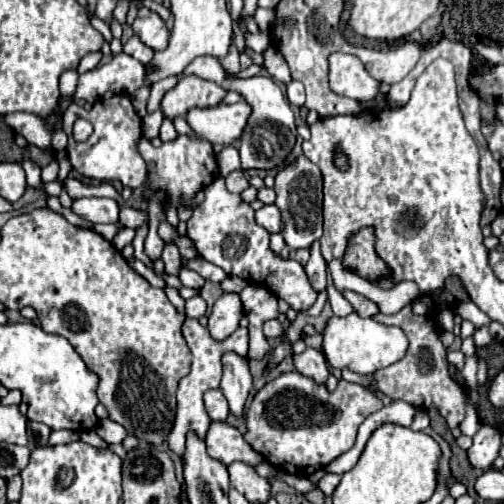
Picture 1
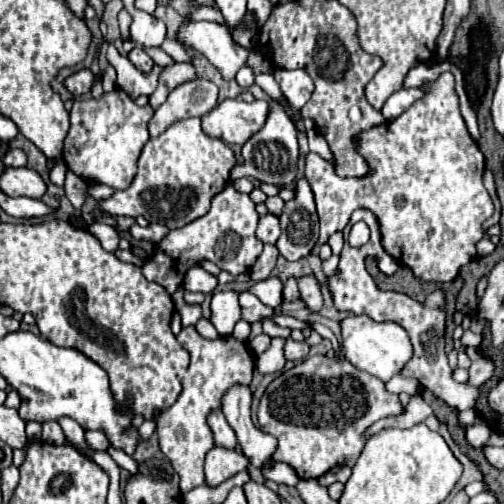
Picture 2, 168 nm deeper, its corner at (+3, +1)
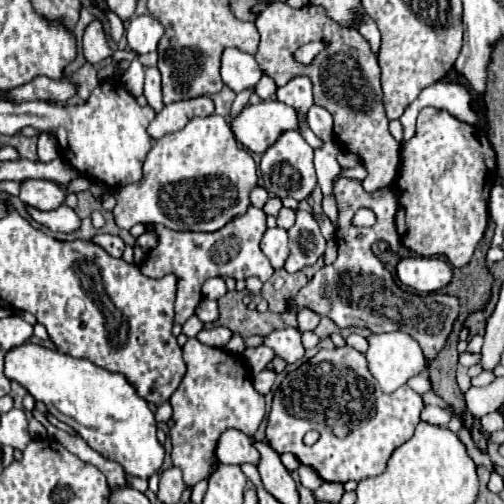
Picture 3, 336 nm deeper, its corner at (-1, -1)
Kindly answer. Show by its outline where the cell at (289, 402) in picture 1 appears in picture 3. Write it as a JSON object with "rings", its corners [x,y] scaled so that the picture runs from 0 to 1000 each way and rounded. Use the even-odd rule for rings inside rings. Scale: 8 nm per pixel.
{"rings":[[[694,687],[635,694],[611,722],[575,738],[544,778],[528,873],[548,897],[575,897],[599,921],[623,929],[647,956],[714,956],[762,937],[774,897],[821,861],[837,810],[833,782],[810,766],[762,782],[734,742],[722,702],[710,694]],[[611,853],[635,857],[635,873],[623,885],[599,881]]]}

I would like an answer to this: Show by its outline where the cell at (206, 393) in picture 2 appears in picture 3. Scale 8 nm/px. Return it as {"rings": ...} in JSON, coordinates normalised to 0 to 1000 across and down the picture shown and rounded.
{"rings":[[[373,671],[373,679],[365,683],[365,714],[369,714],[369,722],[373,722],[373,738],[369,738],[369,746],[365,746],[365,754],[361,754],[361,762],[353,766],[353,774],[345,778],[345,786],[337,790],[337,806],[341,806],[341,813],[345,813],[345,821],[341,821],[341,837],[345,837],[345,841],[337,845],[337,873],[341,873],[341,917],[345,917],[345,925],[353,925],[353,929],[361,933],[361,940],[365,940],[365,956],[369,956],[369,964],[377,964],[377,968],[381,968],[381,964],[389,964],[389,960],[393,960],[397,952],[413,952],[413,944],[417,944],[419,927],[427,917],[421,915],[421,907],[429,909],[427,899],[425,905],[421,905],[421,895],[425,893],[425,889],[429,889],[429,877],[433,877],[433,865],[437,865],[437,861],[440,861],[440,857],[444,857],[448,849],[472,849],[472,853],[480,853],[484,861],[492,861],[492,865],[504,865],[504,857],[512,853],[512,845],[516,845],[516,837],[524,833],[524,821],[528,821],[528,810],[524,810],[524,786],[520,786],[516,778],[508,778],[508,770],[500,766],[500,750],[496,750],[496,742],[488,742],[488,726],[484,726],[484,714],[480,714],[480,710],[476,710],[472,702],[456,702],[456,698],[448,698],[448,694],[440,694],[440,690],[417,690],[417,687],[405,687],[405,683],[397,683],[397,679],[389,675],[389,671]]]}

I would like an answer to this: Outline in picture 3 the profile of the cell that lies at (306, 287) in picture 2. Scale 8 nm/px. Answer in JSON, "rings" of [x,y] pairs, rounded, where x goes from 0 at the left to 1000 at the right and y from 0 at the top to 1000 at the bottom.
{"rings":[[[599,611],[591,619],[591,655],[607,659],[607,655],[623,655],[635,639],[635,627],[627,619],[619,619],[615,611]]]}

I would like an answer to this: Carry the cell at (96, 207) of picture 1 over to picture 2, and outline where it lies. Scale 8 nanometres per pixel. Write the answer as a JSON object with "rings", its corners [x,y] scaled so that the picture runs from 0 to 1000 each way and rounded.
{"rings":[[[373,234],[357,238],[345,250],[337,250],[329,262],[321,262],[313,274],[298,274],[282,298],[282,310],[274,317],[274,345],[266,349],[258,373],[250,377],[230,377],[214,397],[198,401],[202,421],[214,421],[218,429],[286,429],[294,440],[313,440],[337,456],[361,452],[393,433],[401,433],[421,405],[425,385],[433,377],[444,377],[448,365],[456,361],[456,337],[472,325],[464,302],[448,282],[437,274],[417,274],[401,250],[397,234]]]}

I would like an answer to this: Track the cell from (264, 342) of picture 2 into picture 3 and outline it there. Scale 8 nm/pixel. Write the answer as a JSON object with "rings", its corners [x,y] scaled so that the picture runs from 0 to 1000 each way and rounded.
{"rings":[[[520,683],[520,687],[512,687],[512,690],[492,690],[492,694],[484,694],[480,706],[492,714],[500,746],[508,746],[508,742],[512,742],[516,734],[524,734],[524,726],[544,710],[544,694]]]}

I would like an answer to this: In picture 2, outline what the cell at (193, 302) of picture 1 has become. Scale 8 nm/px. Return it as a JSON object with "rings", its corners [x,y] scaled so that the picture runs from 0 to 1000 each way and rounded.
{"rings":[[[349,579],[349,583],[341,587],[341,595],[345,595],[345,603],[349,603],[349,615],[357,619],[361,647],[365,647],[365,651],[369,651],[369,647],[389,647],[389,639],[401,631],[397,607],[389,607],[389,603],[385,603],[385,607],[381,607],[381,603],[369,603],[357,579]]]}

